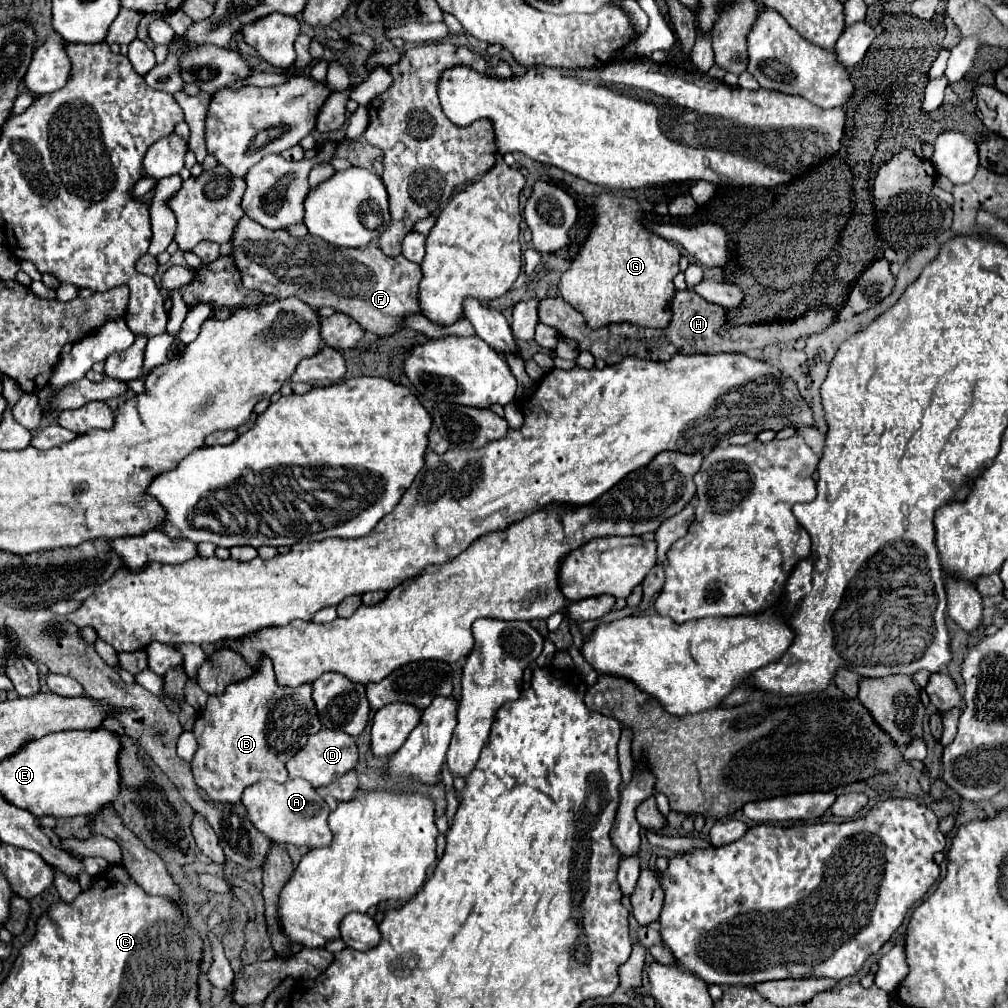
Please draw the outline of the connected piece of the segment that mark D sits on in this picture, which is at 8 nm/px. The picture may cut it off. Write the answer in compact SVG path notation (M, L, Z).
M320 730L312 734L306 742L306 746L288 760L286 768L290 772L290 778L304 778L308 780L314 788L328 786L346 772L350 772L358 762L358 748L354 744L354 738L344 734L342 730Z

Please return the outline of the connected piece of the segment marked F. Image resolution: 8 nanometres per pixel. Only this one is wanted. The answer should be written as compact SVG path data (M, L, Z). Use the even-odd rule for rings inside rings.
M248 216L240 220L234 232L232 254L240 268L242 284L246 288L254 288L264 294L274 294L276 298L298 296L300 300L306 300L306 304L318 308L334 306L338 312L352 316L354 320L358 320L358 324L362 324L362 328L374 332L376 336L390 336L396 332L396 328L402 326L404 316L420 314L416 304L416 294L418 294L418 284L422 280L422 272L418 264L405 259L402 254L388 257L380 248L371 245L364 248L336 248L310 234L302 238L294 238L284 230L268 230L258 222L250 220Z

